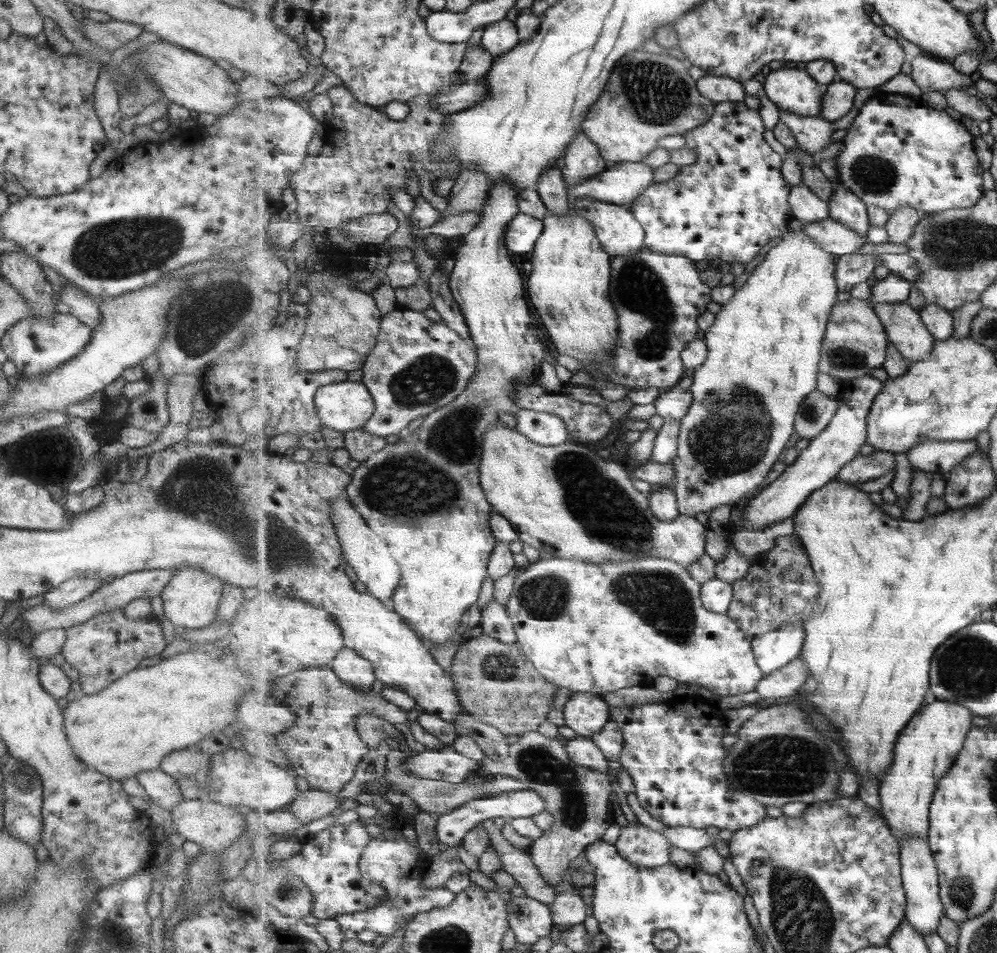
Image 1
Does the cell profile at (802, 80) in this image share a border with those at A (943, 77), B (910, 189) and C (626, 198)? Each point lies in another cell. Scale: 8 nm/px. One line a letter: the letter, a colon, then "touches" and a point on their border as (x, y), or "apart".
A: apart
B: apart
C: apart

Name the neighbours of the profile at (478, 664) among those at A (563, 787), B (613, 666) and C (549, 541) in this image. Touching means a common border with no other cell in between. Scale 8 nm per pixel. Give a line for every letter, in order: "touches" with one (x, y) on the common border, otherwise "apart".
A: touches (528, 732)
B: touches (536, 666)
C: apart

